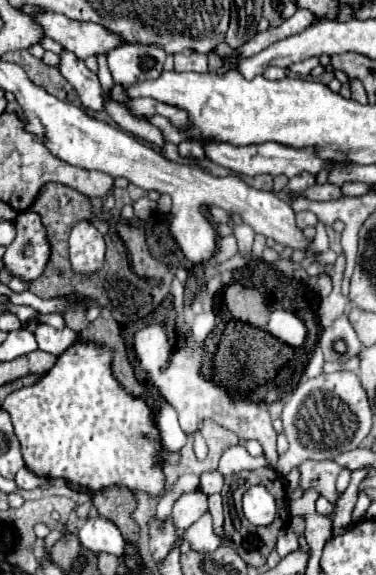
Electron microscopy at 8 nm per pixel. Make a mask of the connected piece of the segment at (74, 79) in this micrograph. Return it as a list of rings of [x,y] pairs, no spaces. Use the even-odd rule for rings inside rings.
[[[62,50],[58,70],[76,88],[84,108],[88,108],[88,110],[102,110],[104,108],[100,80],[92,70],[86,68],[84,60],[74,56],[74,52]]]

